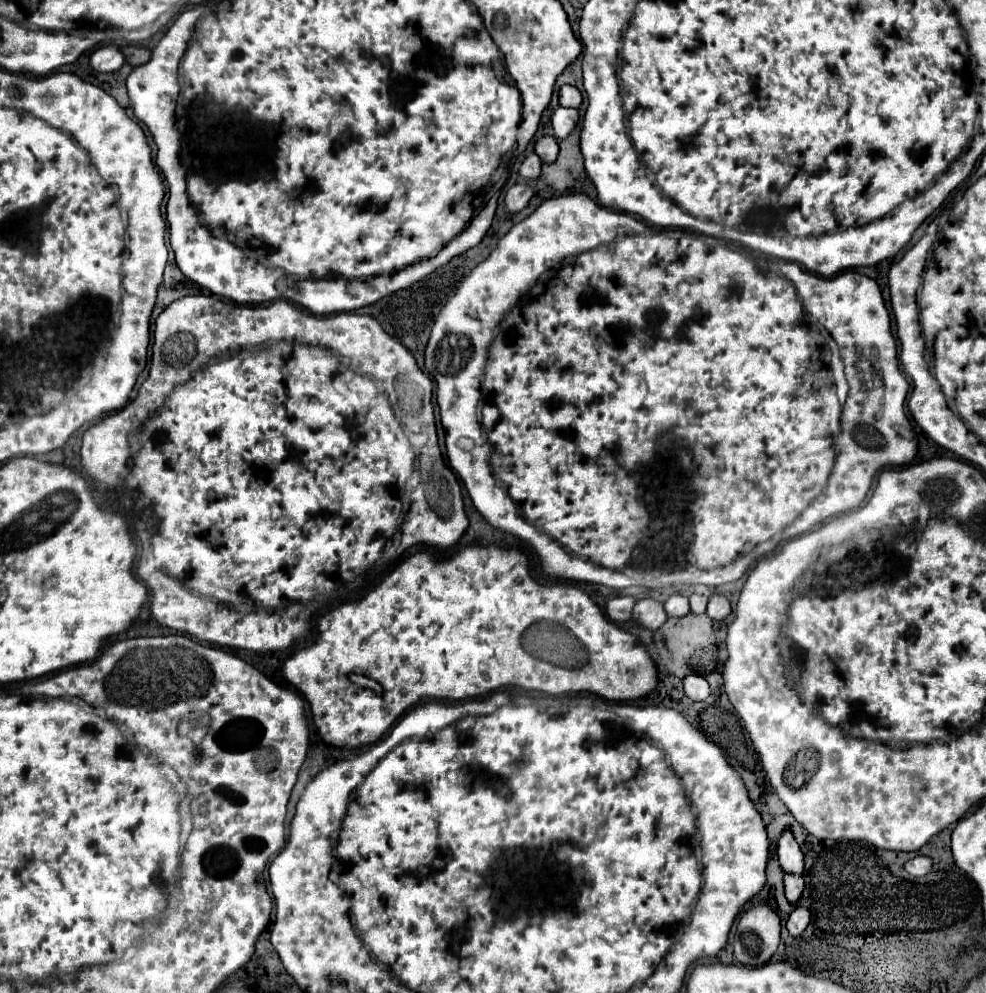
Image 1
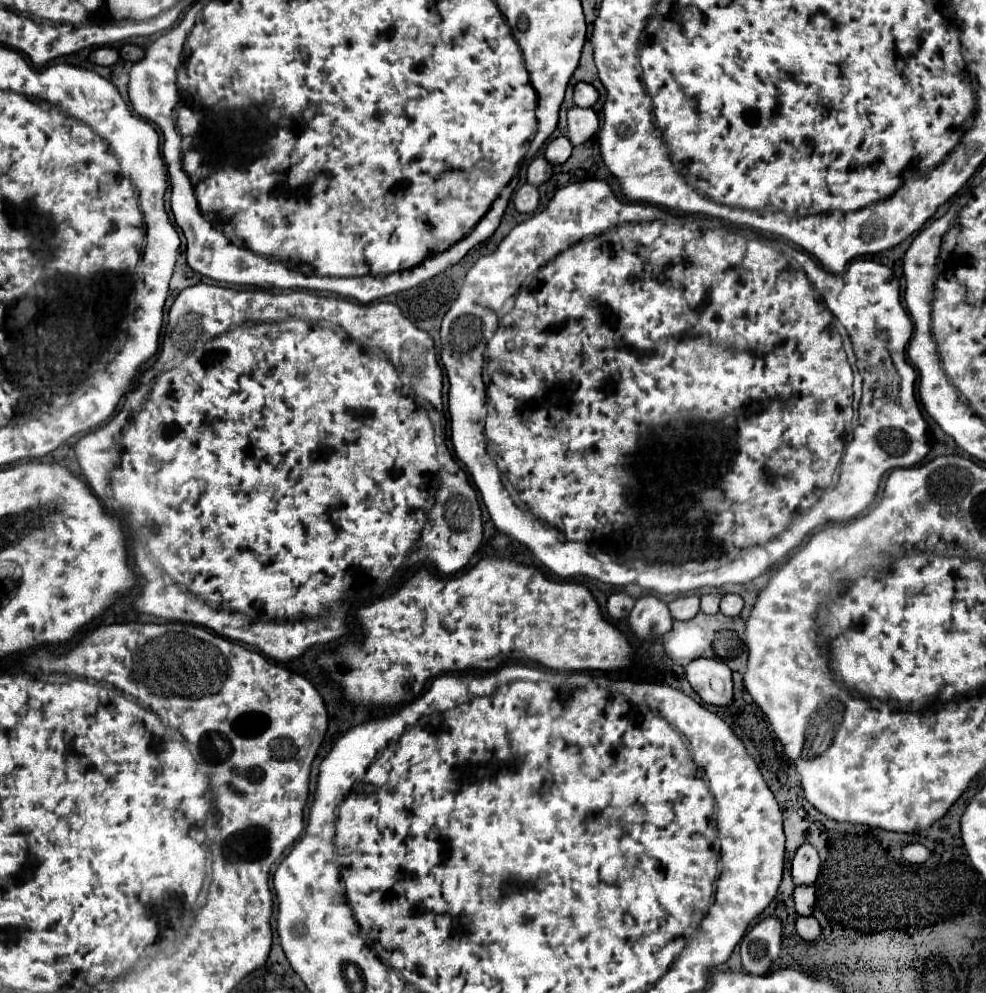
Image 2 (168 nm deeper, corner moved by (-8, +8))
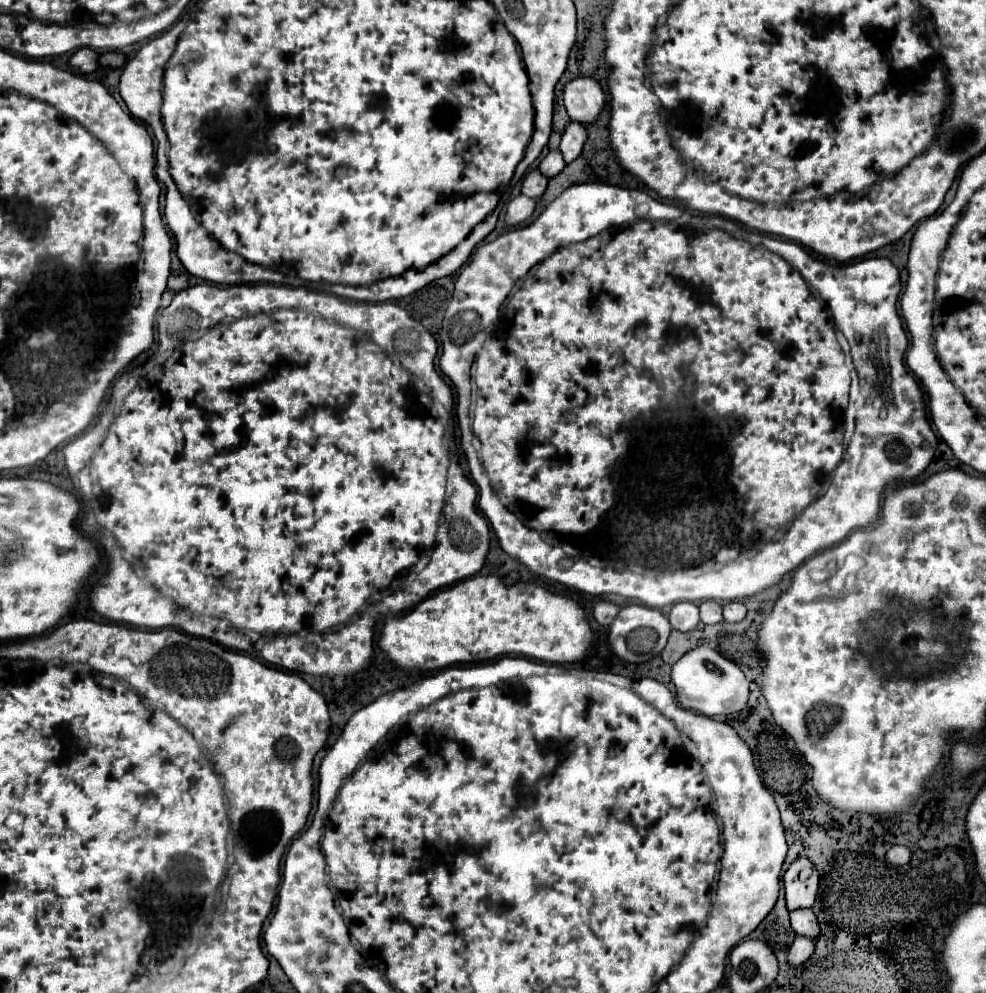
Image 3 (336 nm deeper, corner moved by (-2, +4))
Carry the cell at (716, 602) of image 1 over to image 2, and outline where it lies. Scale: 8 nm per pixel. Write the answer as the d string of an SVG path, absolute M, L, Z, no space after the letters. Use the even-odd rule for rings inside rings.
M722 595L720 597L720 613L728 615L728 617L740 615L742 607L744 607L744 603L742 603L740 595Z

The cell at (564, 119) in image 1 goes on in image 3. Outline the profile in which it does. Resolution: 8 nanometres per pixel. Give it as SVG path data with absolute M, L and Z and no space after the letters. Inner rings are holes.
M570 123L562 135L562 143L560 143L560 151L566 163L578 159L582 145L586 141L586 129L580 123Z

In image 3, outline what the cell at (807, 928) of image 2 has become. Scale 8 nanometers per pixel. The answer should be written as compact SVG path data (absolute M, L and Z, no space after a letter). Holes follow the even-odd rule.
M796 937L790 947L790 953L788 953L788 963L792 967L798 967L804 961L808 961L812 953L814 953L814 941L808 937Z

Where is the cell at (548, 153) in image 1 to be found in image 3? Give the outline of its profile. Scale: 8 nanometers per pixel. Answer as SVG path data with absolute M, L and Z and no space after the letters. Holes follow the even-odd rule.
M550 151L550 153L540 161L538 171L550 179L550 177L558 175L558 173L564 169L564 165L566 165L566 163L564 163L560 151Z

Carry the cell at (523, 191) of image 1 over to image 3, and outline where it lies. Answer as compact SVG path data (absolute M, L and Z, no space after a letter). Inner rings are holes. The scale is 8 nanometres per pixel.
M518 195L516 199L512 199L508 203L508 209L506 209L506 225L510 227L516 227L520 223L524 223L534 211L534 199L526 197L526 195Z

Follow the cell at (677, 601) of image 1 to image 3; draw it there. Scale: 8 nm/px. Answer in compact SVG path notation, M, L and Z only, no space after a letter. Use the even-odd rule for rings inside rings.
M676 603L670 613L670 625L678 631L692 631L700 623L698 605L694 603Z

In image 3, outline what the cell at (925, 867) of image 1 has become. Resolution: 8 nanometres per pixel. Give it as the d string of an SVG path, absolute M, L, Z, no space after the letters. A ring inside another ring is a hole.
M894 845L886 853L886 863L890 863L890 865L906 865L910 861L910 857L912 857L912 851L908 847Z

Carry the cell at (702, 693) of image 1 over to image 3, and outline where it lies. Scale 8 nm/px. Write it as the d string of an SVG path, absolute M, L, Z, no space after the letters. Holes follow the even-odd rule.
M704 645L690 649L686 655L682 655L682 659L678 659L678 663L672 665L672 683L676 685L678 701L684 709L692 709L708 717L730 715L732 707L738 711L744 709L750 693L742 669L722 657L716 649Z

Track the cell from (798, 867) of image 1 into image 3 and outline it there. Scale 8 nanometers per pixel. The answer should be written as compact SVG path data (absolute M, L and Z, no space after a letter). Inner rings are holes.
M804 857L796 859L784 873L784 889L788 911L812 907L818 891L818 871L814 863Z

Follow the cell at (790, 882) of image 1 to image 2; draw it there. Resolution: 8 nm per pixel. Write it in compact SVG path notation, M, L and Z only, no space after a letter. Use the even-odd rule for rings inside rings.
M796 887L794 889L794 901L796 901L798 915L812 915L814 887Z

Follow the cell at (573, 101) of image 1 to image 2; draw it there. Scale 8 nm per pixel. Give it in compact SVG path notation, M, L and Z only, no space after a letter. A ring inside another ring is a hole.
M576 83L574 89L574 103L578 107L592 107L598 99L598 91L590 83Z

